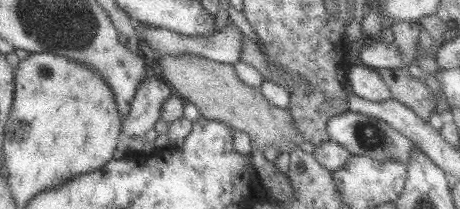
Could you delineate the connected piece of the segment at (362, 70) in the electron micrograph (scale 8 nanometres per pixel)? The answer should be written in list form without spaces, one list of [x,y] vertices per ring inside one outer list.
[[[366,64],[348,66],[347,79],[351,91],[373,102],[390,101],[393,91],[379,70]]]

